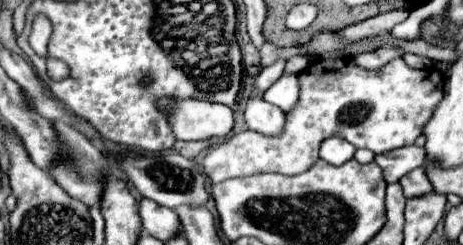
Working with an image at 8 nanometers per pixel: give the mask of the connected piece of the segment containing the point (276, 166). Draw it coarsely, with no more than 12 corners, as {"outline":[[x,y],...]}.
{"outline":[[401,57],[319,59],[279,135],[241,131],[203,159],[211,183],[299,175],[327,137],[413,145],[445,75]]}

